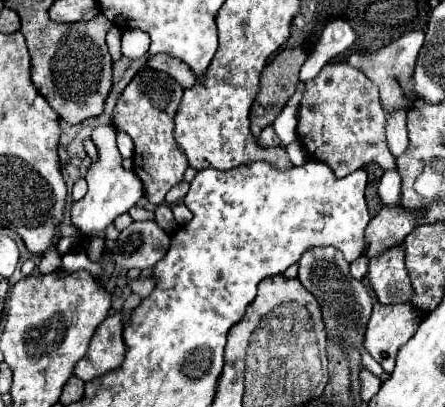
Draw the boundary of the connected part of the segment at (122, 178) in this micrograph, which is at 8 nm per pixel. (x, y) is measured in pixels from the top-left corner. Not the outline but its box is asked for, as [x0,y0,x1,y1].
[59,126,144,254]

